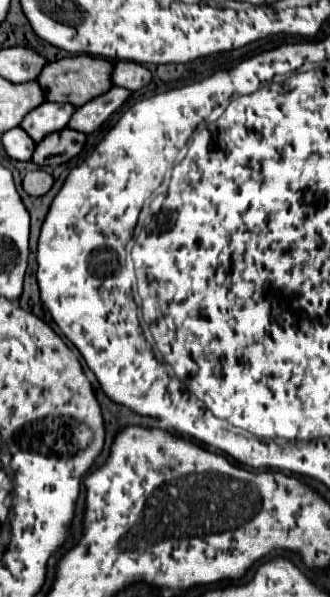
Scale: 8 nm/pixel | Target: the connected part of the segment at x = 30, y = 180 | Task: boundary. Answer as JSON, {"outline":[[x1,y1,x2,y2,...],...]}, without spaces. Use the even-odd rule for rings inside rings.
{"outline":[[29,171,23,177,25,193,35,195,35,197,45,195,51,189,51,185,53,185,53,177,49,173,45,173,45,171]]}

